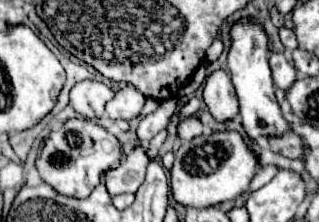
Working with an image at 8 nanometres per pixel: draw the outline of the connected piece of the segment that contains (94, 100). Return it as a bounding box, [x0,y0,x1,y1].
[71,81,115,119]

